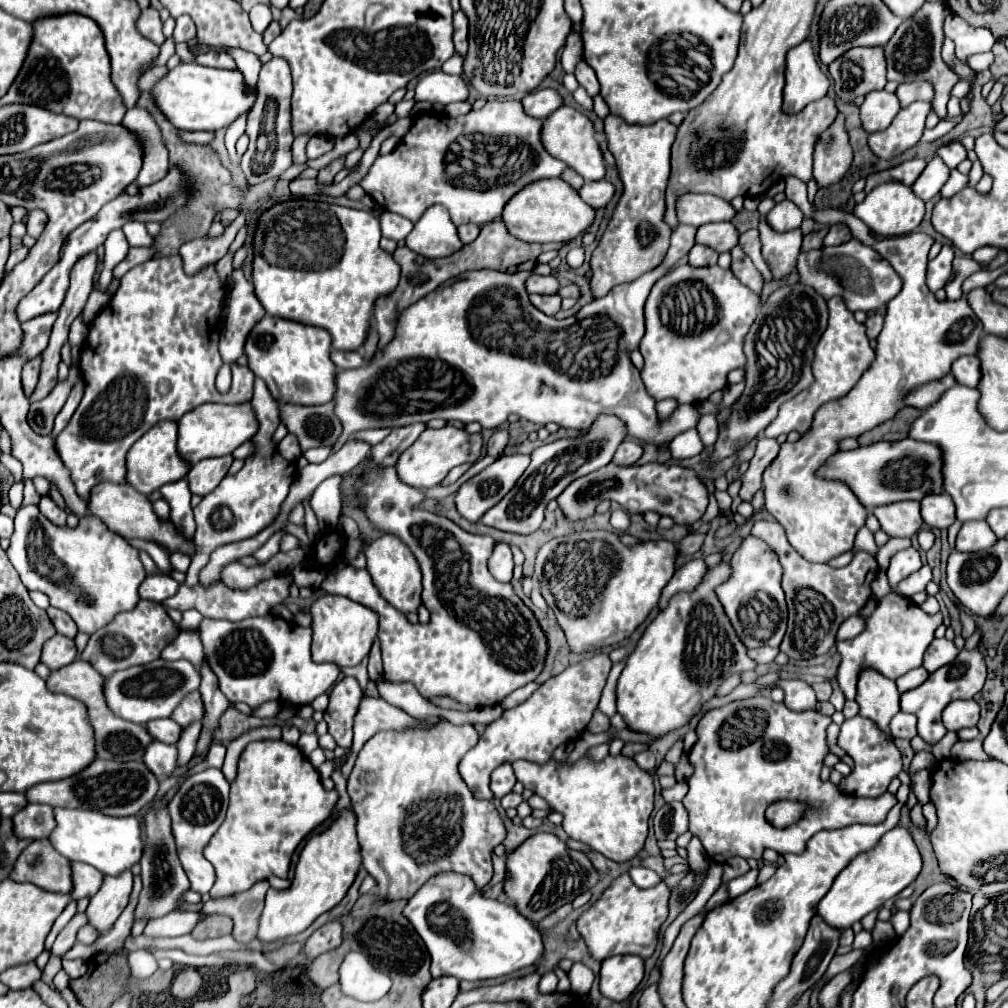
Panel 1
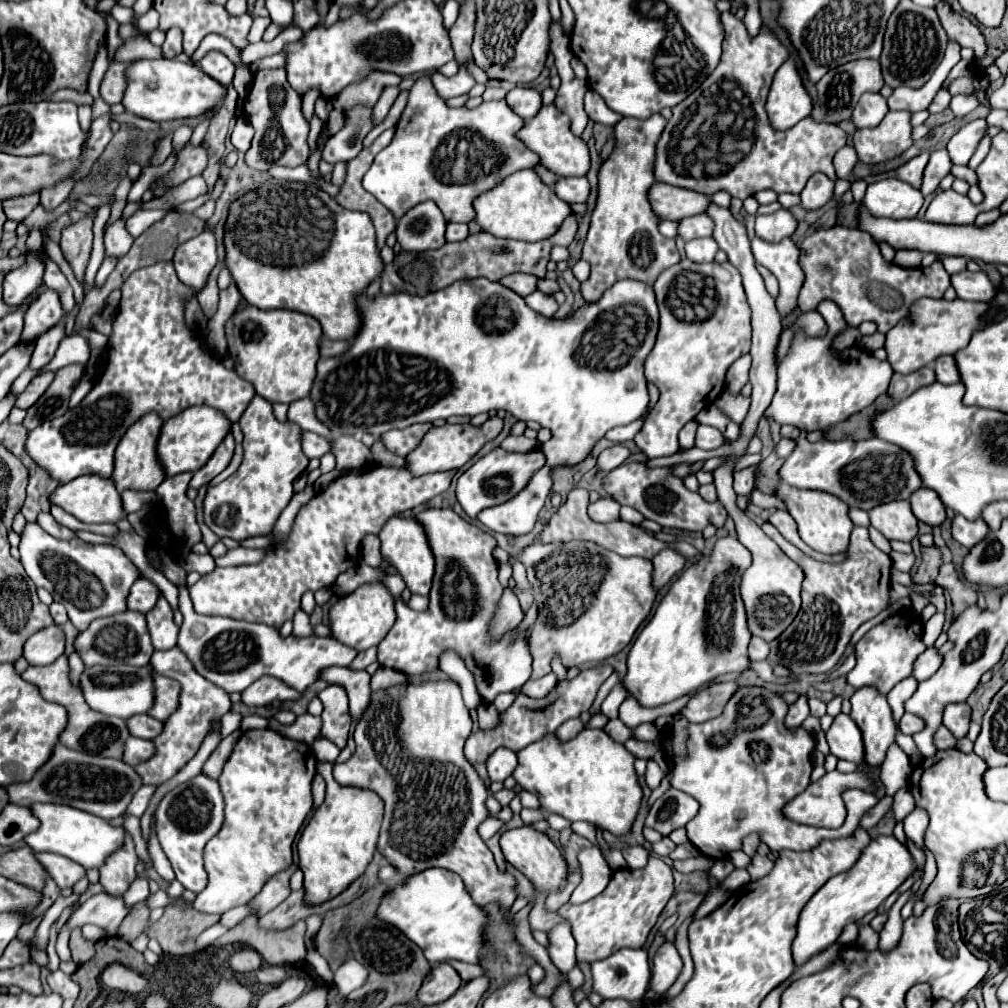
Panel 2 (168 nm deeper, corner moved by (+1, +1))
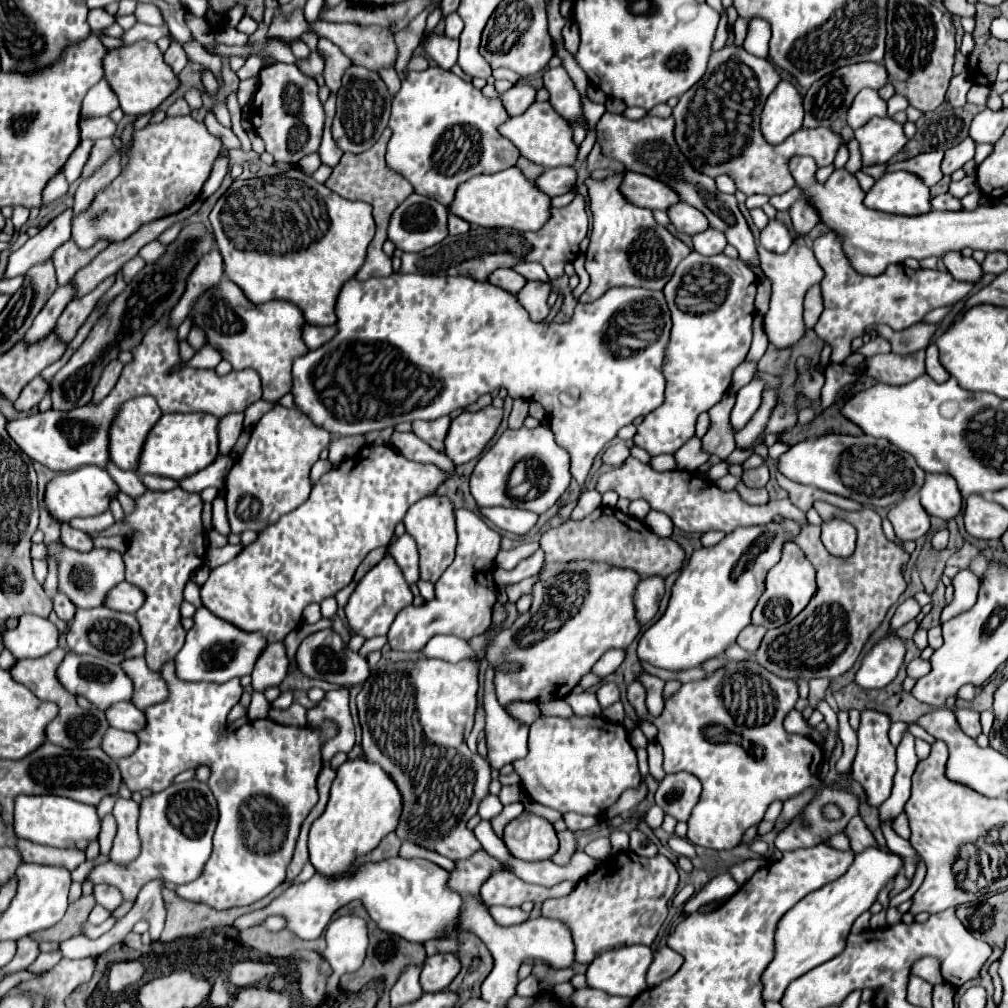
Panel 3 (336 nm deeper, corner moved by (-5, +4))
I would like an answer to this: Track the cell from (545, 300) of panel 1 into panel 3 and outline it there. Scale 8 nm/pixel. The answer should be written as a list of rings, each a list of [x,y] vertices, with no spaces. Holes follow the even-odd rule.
[[[527,280],[527,284],[521,288],[521,292],[515,294],[519,304],[529,312],[529,318],[535,322],[543,322],[549,314],[547,296],[549,296],[549,284],[547,282],[533,282]]]

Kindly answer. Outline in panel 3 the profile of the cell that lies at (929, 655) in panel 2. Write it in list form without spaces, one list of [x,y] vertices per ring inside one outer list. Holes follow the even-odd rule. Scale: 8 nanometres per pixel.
[[[915,658],[915,660],[911,660],[907,664],[907,676],[909,678],[915,678],[915,680],[919,680],[921,676],[925,676],[929,670],[931,670],[929,662],[927,660],[921,660],[921,658]]]

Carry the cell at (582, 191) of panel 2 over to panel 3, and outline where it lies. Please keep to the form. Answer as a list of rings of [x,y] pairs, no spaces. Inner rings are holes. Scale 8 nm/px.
[[[563,166],[563,168],[549,168],[543,172],[543,176],[539,176],[535,180],[535,186],[545,192],[547,196],[559,196],[569,192],[575,186],[577,174],[573,166]]]

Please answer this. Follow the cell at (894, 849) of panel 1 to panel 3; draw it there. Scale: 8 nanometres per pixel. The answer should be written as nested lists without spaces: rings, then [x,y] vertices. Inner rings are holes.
[[[867,848],[855,856],[855,860],[841,878],[807,894],[801,902],[787,910],[775,930],[775,956],[761,976],[763,1002],[781,1002],[783,992],[795,978],[835,958],[845,948],[845,938],[855,918],[871,908],[881,888],[885,888],[901,868],[903,862],[897,854],[885,854],[881,848]]]

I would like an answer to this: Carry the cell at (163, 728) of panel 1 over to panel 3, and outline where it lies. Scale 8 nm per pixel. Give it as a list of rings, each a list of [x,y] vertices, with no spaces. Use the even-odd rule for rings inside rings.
[[[119,702],[113,704],[111,708],[105,710],[107,722],[117,728],[117,730],[127,730],[127,732],[137,732],[145,726],[145,718],[143,712],[139,708],[135,708],[131,702]]]

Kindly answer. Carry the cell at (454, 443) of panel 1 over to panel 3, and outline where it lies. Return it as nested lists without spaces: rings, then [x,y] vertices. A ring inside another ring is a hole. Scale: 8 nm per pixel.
[[[487,406],[479,412],[459,414],[453,418],[449,434],[445,438],[445,454],[455,464],[465,464],[477,458],[499,428],[501,418],[503,410],[495,406]]]

